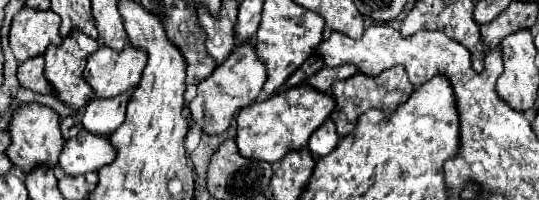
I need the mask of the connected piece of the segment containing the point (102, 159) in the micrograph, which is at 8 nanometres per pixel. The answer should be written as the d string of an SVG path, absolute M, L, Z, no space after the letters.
M83 128L73 140L65 142L65 148L59 156L59 166L65 170L65 174L77 176L77 174L87 174L87 172L97 172L99 168L111 164L115 160L115 156L117 156L117 150L111 146L109 138L105 138L101 134L91 134Z

